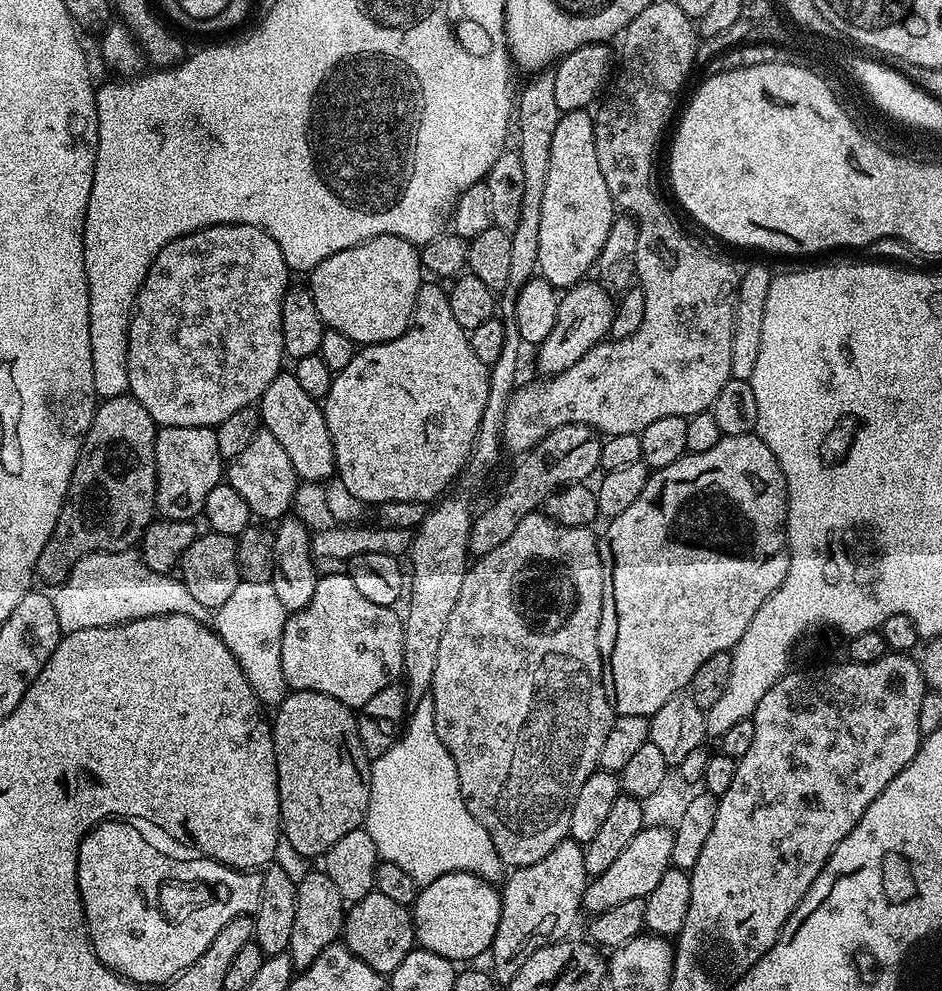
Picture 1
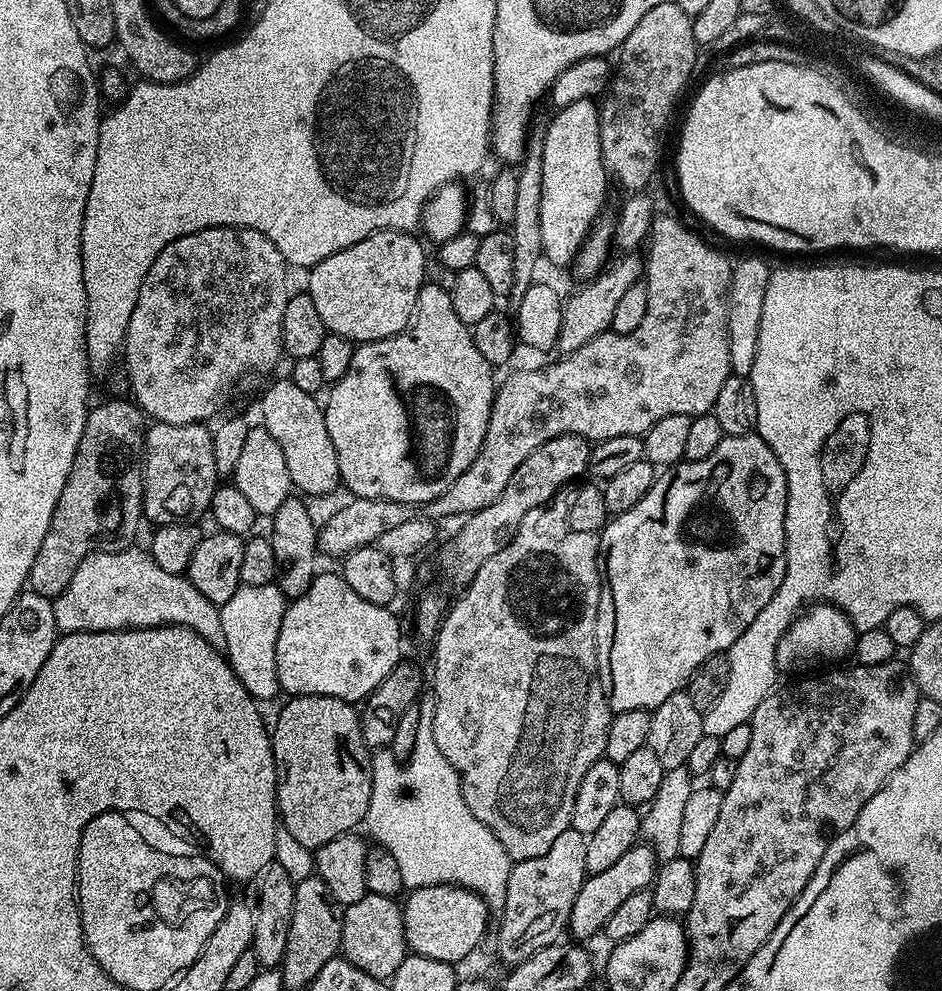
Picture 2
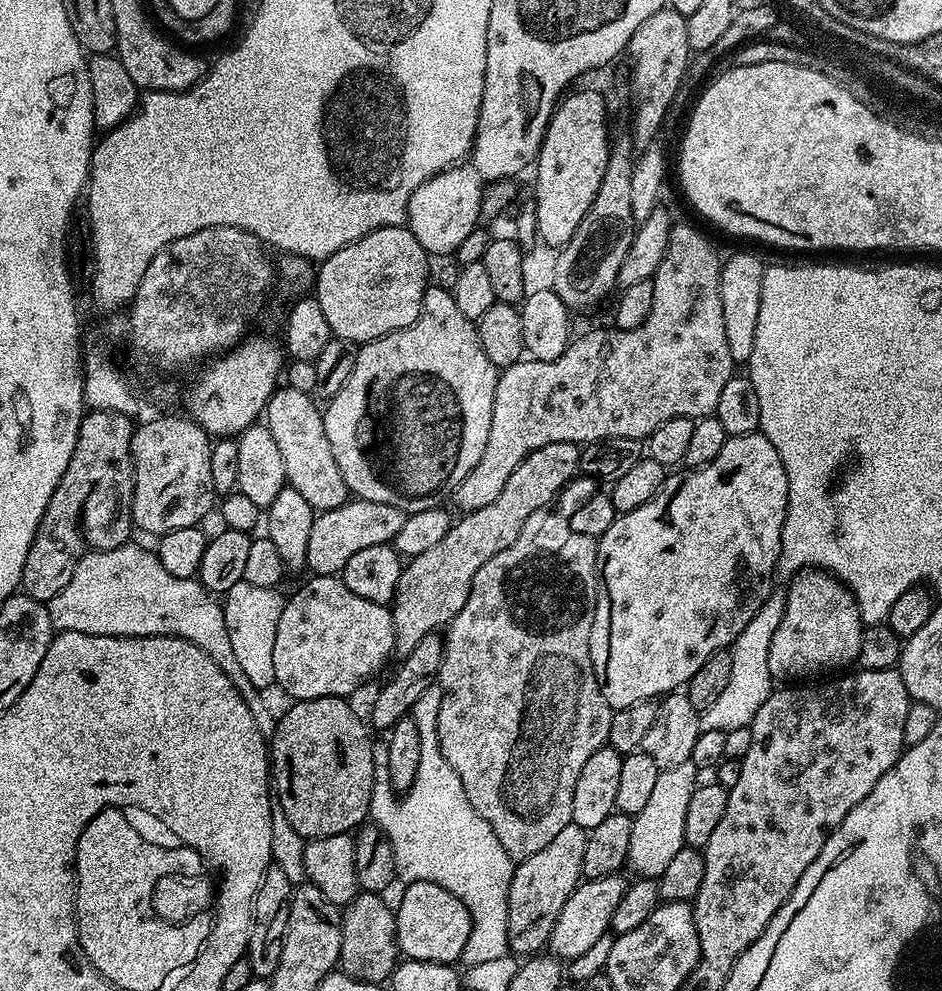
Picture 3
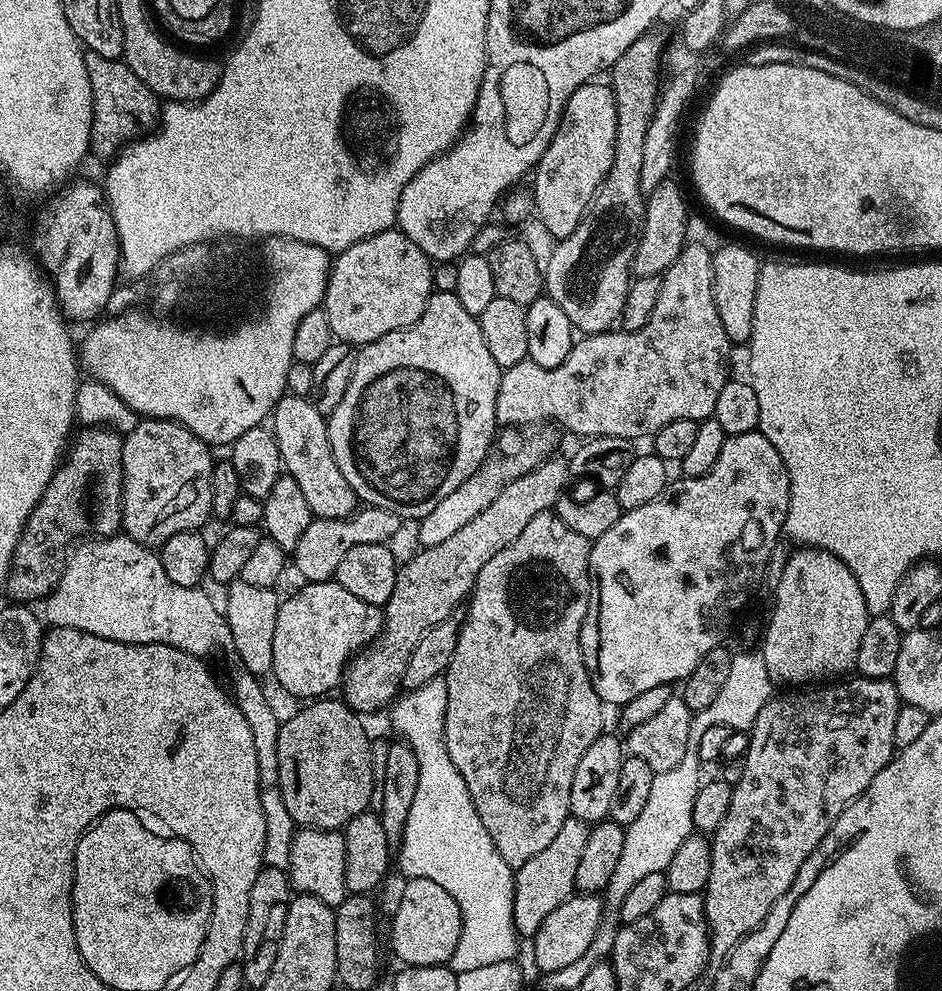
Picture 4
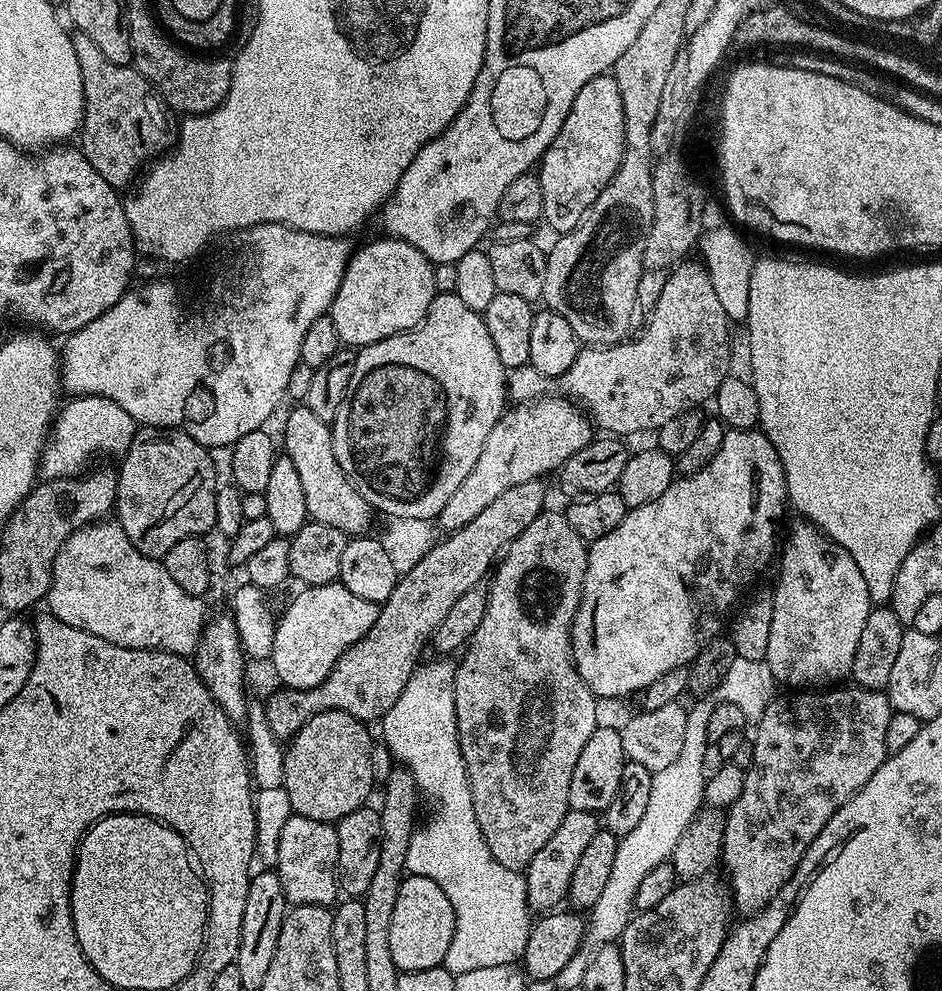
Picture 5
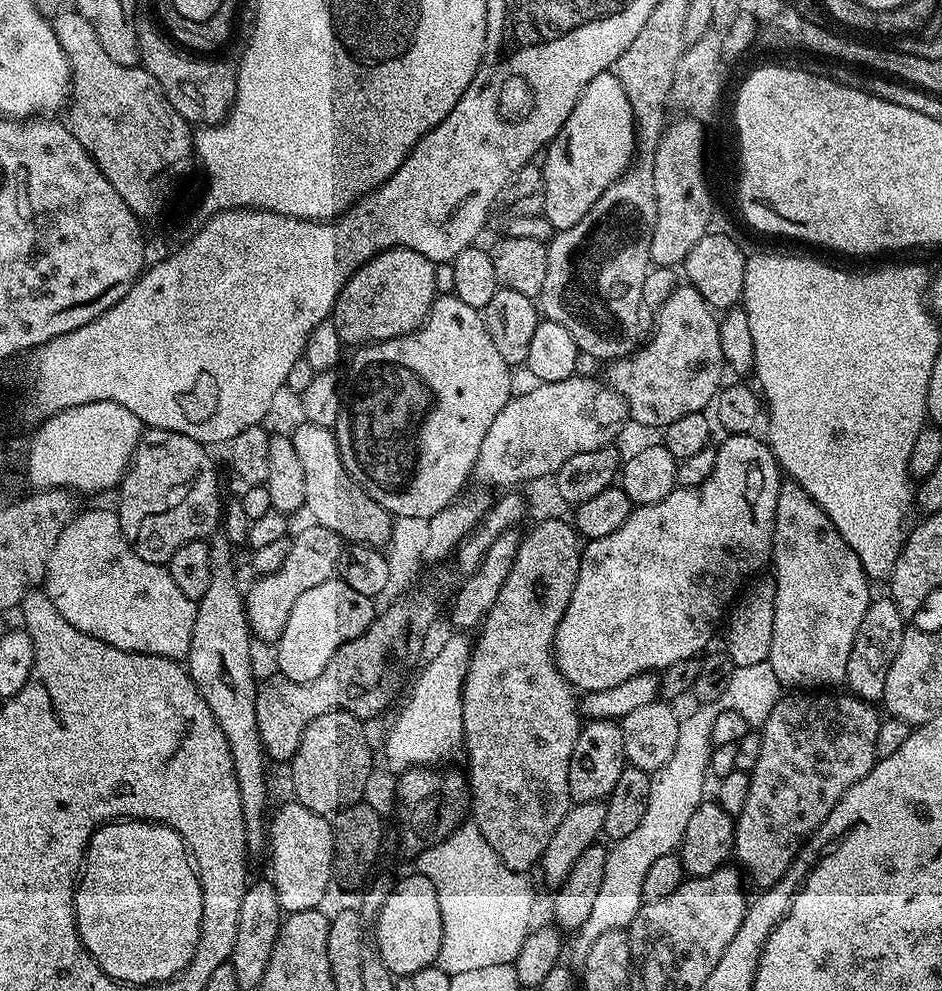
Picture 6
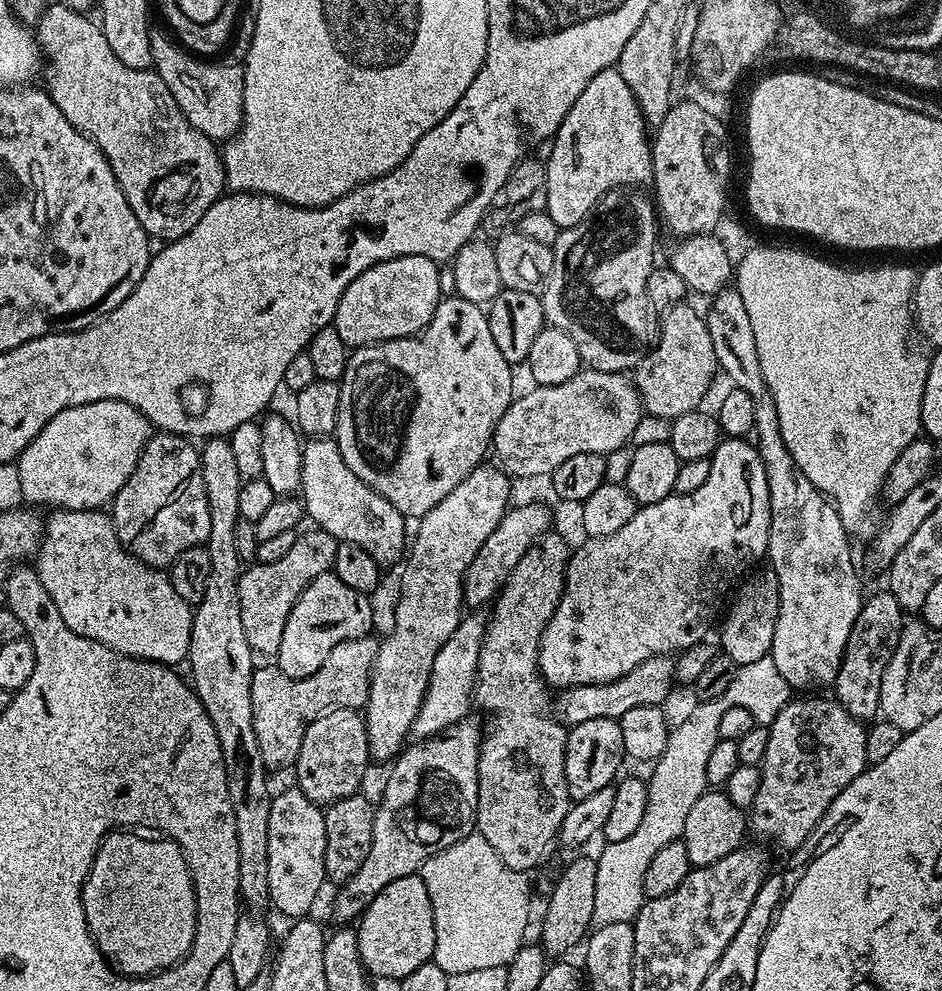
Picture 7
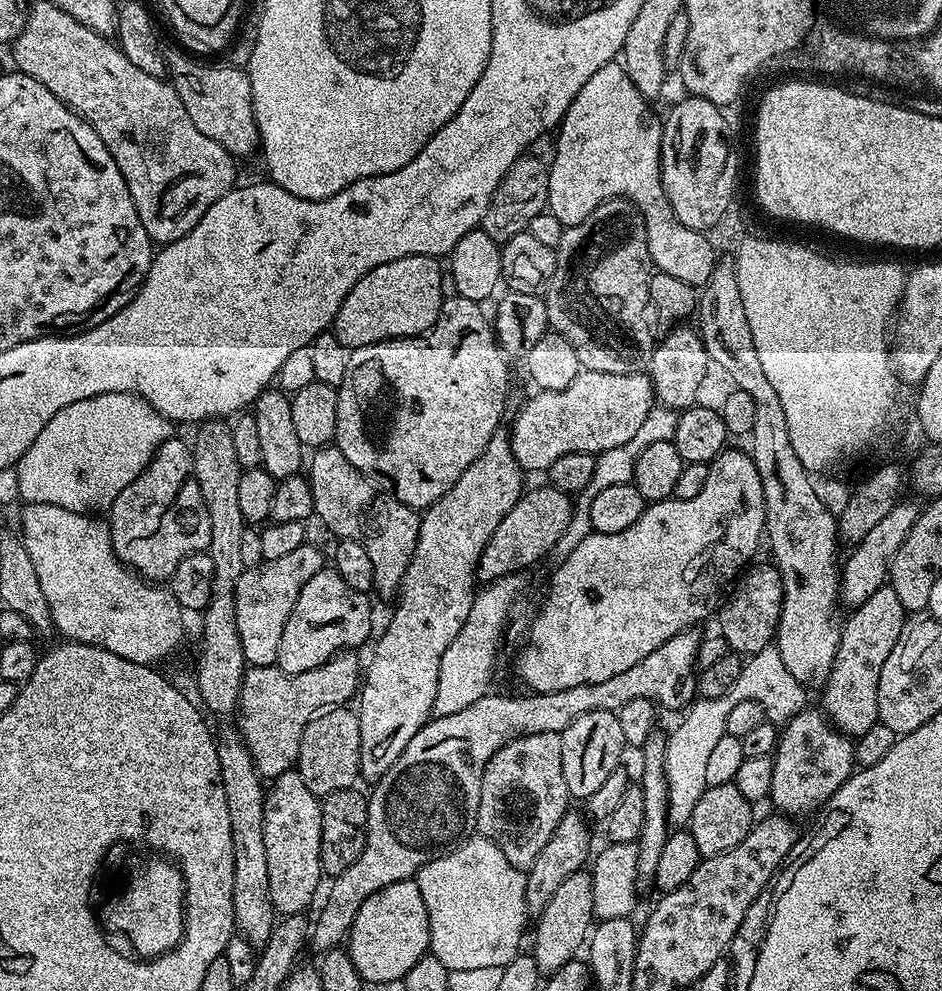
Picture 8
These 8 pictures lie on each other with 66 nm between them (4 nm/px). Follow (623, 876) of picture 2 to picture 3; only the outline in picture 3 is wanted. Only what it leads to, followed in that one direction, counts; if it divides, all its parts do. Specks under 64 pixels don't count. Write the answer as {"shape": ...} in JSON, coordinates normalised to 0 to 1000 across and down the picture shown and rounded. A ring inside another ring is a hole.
{"shape":[[[658,882],[653,884],[631,884],[621,887],[611,895],[609,902],[605,902],[605,906],[601,906],[601,914],[597,914],[597,922],[592,922],[592,930],[588,930],[588,938],[581,951],[585,964],[596,971],[604,971],[603,969],[615,970],[617,967],[623,966],[626,955],[631,955],[631,951],[635,951],[635,947],[646,943],[652,918],[656,915],[656,910],[660,910],[660,902],[668,894],[668,889],[666,887],[661,888],[660,885],[661,883]]]}

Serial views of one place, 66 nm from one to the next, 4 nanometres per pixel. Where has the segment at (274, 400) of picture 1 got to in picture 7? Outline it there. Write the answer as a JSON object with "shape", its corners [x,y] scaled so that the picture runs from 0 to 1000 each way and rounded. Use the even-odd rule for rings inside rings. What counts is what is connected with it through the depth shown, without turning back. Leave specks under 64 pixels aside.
{"shape":[[[331,442],[323,448],[317,499],[329,525],[331,521],[332,530],[348,536],[360,547],[384,551],[384,555],[389,555],[399,569],[416,571],[420,564],[424,566],[430,560],[431,522],[410,503],[406,503],[406,498],[389,490],[389,486],[384,486],[372,470],[367,470],[356,443]]]}

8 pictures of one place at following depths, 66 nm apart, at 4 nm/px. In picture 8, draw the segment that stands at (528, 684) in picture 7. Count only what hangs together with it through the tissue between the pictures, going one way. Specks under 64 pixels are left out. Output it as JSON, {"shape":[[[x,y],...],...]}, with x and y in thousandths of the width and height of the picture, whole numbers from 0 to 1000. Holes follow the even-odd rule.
{"shape":[[[594,740],[563,741],[533,753],[514,774],[507,798],[508,839],[533,858],[541,874],[562,877],[605,815],[601,785],[597,785]]]}

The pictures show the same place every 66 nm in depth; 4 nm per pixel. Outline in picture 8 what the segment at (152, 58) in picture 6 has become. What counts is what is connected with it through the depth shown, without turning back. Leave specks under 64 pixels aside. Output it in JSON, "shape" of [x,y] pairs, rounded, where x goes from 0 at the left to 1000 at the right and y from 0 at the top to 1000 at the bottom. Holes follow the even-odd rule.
{"shape":[[[184,46],[176,52],[176,77],[189,99],[193,99],[193,107],[197,107],[202,123],[206,123],[206,127],[210,127],[219,139],[227,139],[227,143],[231,143],[231,147],[239,149],[248,159],[263,157],[268,152],[271,154],[278,135],[270,119],[270,103],[262,72],[244,69],[237,64],[225,64],[229,63],[213,63]]]}

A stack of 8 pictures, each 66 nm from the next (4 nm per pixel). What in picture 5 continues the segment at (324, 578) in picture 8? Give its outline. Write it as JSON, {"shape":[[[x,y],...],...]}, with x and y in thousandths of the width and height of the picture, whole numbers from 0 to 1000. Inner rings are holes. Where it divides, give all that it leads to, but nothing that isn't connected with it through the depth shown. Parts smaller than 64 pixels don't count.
{"shape":[[[360,587],[351,589],[323,591],[320,597],[306,609],[306,615],[295,622],[293,627],[293,639],[291,640],[291,652],[287,663],[287,671],[293,677],[296,688],[303,694],[332,694],[338,692],[355,676],[355,668],[363,664],[363,660],[380,644],[384,644],[397,632],[397,628],[403,619],[403,610],[397,607],[389,607],[389,603],[380,603],[380,599],[372,599],[367,591]]]}

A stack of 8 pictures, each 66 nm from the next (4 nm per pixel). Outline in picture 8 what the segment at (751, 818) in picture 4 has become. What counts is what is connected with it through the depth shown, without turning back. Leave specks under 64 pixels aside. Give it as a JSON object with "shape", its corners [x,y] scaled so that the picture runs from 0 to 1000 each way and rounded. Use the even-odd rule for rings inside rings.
{"shape":[[[856,712],[843,725],[827,736],[824,749],[824,758],[820,763],[820,802],[817,811],[825,815],[824,819],[838,825],[844,823],[858,823],[862,818],[874,816],[879,806],[887,800],[900,787],[907,778],[909,771],[909,757],[906,748],[901,744],[891,740],[883,733],[883,728],[875,721],[874,717]]]}

